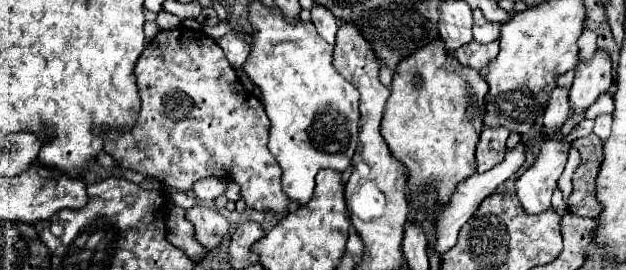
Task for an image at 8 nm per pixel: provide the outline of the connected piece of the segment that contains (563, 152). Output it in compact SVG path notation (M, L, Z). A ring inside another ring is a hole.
M583 120L583 122L567 136L565 142L561 142L561 140L557 140L557 138L545 140L545 142L541 144L541 152L539 152L535 164L515 182L515 194L517 194L521 206L523 206L523 210L525 210L527 214L535 216L535 214L541 214L541 212L547 212L547 210L549 210L549 206L551 206L551 194L553 194L553 190L555 190L555 186L557 186L557 178L561 176L561 172L563 172L563 168L565 168L567 154L569 154L569 148L571 148L571 140L589 134L591 130L589 130L587 126L591 126L591 120Z

